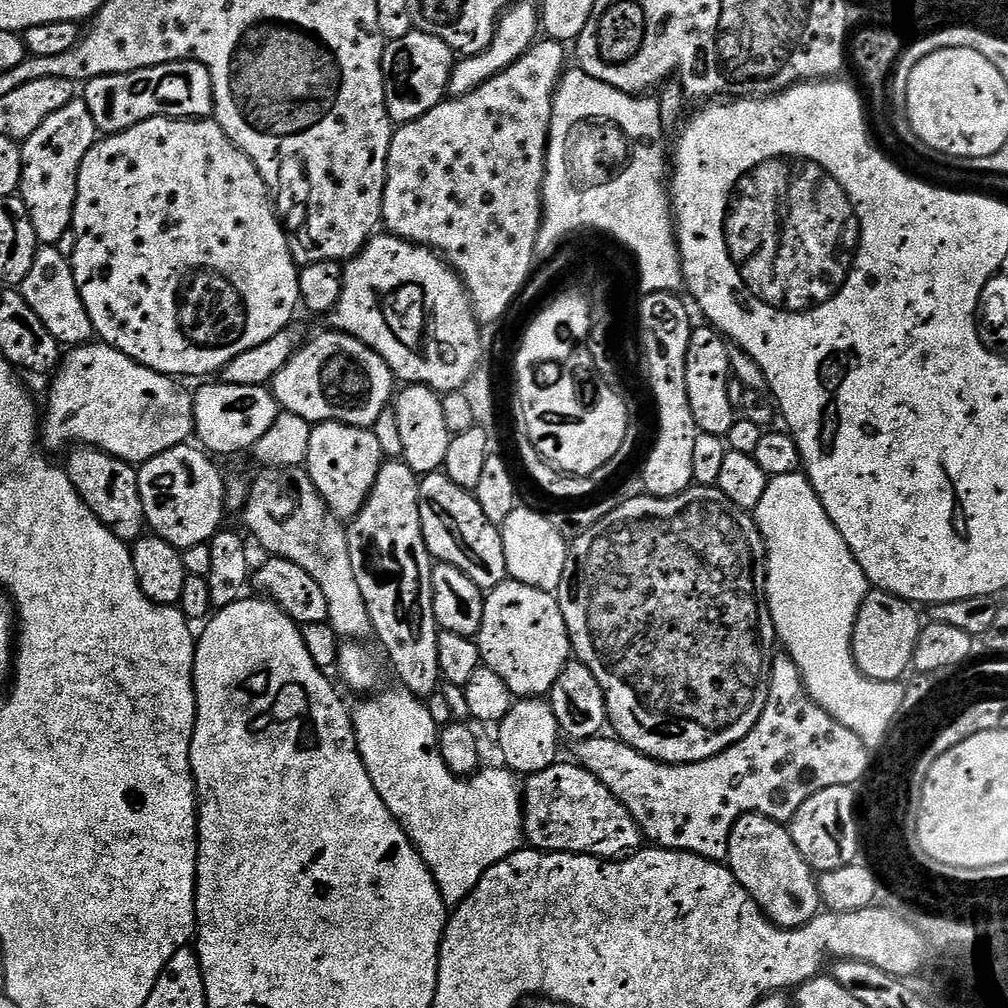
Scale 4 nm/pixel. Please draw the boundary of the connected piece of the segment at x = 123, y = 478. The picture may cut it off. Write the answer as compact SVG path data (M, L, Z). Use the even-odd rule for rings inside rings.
M76 446L67 453L66 471L76 493L90 506L90 510L111 532L125 542L135 542L145 535L146 521L142 494L138 490L137 469L125 460L114 458L100 448Z

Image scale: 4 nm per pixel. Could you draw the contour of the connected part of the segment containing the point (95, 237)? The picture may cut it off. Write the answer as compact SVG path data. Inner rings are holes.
M155 116L149 120L143 120L140 124L136 124L132 128L126 129L124 132L114 132L105 135L103 138L97 139L95 146L91 148L86 154L86 158L82 158L82 166L78 174L78 194L76 195L76 205L74 206L74 214L72 215L72 227L70 229L71 235L76 235L76 245L70 251L70 259L72 262L72 269L74 270L74 282L78 286L78 294L82 294L82 302L86 306L86 314L90 314L90 322L92 323L93 333L103 343L109 344L112 348L118 349L122 354L126 354L131 360L137 360L142 366L154 369L155 372L161 372L163 376L170 376L173 378L184 378L180 376L204 376L200 378L212 378L215 374L223 373L224 368L232 361L238 354L242 354L246 350L254 350L254 346L262 346L266 342L270 342L270 338L274 338L274 334L278 334L281 330L289 327L293 323L292 315L295 314L296 308L301 307L300 303L300 268L296 260L292 256L292 251L288 245L288 234L284 231L284 226L281 217L278 215L275 207L273 197L270 195L270 189L265 184L263 178L260 176L260 171L254 166L254 162L249 156L244 153L224 131L220 129L219 124L212 118L173 118L170 116ZM199 268L205 268L206 271L201 276L196 276L192 280L192 285L184 292L184 301L179 304L180 300L180 272L196 272ZM184 332L193 332L194 335L200 336L203 332L232 332L224 340L224 348L199 348L196 344L191 344L188 341L188 336Z

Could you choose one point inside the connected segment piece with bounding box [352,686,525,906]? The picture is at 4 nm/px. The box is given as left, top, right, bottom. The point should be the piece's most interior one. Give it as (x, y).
(460, 826)

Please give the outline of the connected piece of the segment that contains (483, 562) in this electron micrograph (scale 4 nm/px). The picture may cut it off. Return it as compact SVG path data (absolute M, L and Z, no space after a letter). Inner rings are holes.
M443 470L429 472L421 479L420 513L422 534L433 561L458 566L470 582L485 590L494 589L509 579L501 529L482 514L482 506L478 506L475 495L450 482Z

